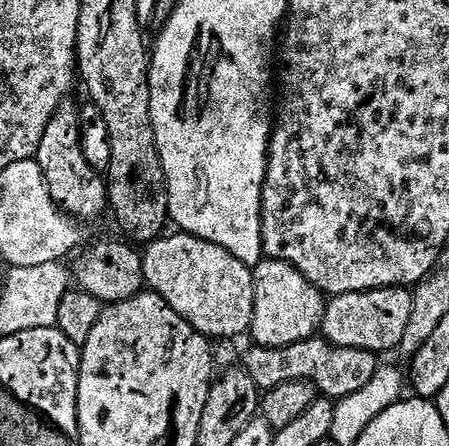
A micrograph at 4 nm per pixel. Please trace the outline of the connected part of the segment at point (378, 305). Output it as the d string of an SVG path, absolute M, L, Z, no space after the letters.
M394 284L385 288L375 288L371 292L363 290L355 294L330 295L329 302L323 307L319 330L324 333L327 326L335 324L339 328L349 330L362 340L360 349L378 356L384 350L393 350L402 345L406 328L413 311L413 290L402 284Z

